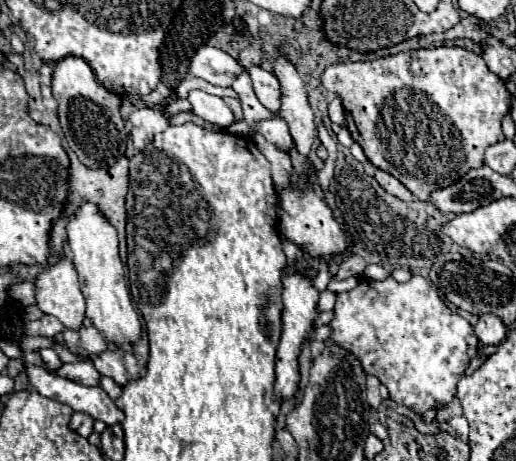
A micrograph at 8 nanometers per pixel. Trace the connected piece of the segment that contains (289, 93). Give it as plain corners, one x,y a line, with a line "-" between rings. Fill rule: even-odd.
279,56
275,60
275,76
281,82
281,96
283,96
283,104
277,116
281,116
287,122
297,152
309,158
317,126
313,122
313,110
307,100
305,84
299,78
295,66
285,56

